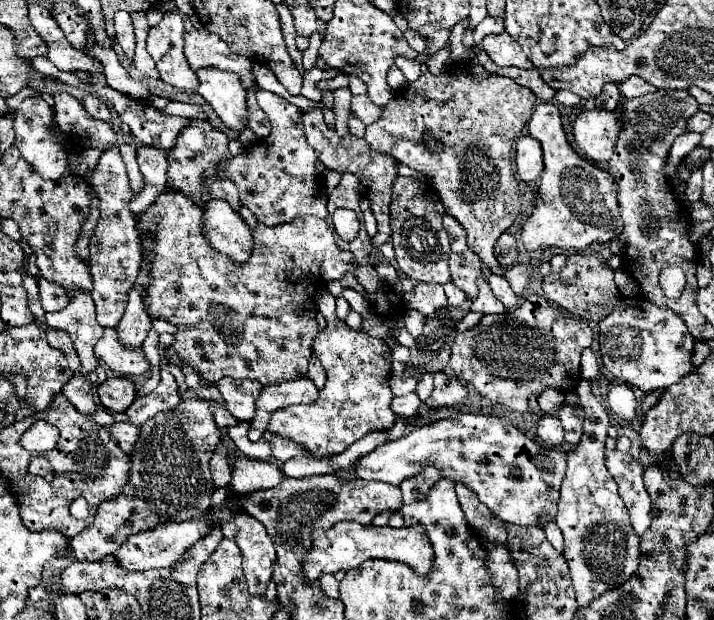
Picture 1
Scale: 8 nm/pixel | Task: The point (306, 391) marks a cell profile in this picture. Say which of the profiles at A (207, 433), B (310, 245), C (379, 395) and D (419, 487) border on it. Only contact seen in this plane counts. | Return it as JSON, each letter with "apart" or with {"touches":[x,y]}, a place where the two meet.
{"A":"apart","B":{"touches":[284,381]},"C":{"touches":[291,405]},"D":"apart"}

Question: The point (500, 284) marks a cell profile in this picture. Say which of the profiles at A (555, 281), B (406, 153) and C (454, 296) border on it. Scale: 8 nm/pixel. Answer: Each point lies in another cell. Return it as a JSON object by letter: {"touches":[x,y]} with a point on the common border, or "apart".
{"A":"apart","B":{"touches":[507,280]},"C":"apart"}

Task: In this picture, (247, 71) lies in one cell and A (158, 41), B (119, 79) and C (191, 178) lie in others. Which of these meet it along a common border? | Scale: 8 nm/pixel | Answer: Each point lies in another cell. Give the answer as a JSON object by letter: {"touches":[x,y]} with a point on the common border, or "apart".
{"A":{"touches":[185,53]},"B":"apart","C":"apart"}

